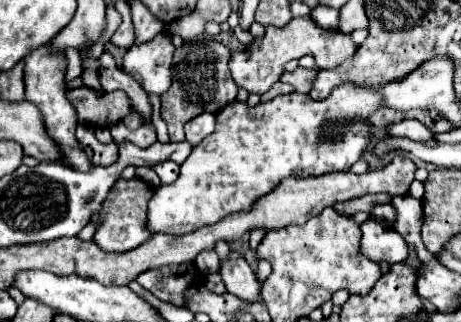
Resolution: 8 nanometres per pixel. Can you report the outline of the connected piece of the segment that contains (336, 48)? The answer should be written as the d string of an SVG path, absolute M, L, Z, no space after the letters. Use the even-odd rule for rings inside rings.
M294 17L284 27L266 27L264 37L256 39L252 47L246 47L242 53L232 53L230 71L238 87L246 89L248 93L262 95L282 77L284 65L292 59L312 55L316 59L316 69L322 71L338 67L342 61L350 59L356 53L356 49L358 45L352 41L350 33L342 33L336 29L322 29L312 21L312 17Z

